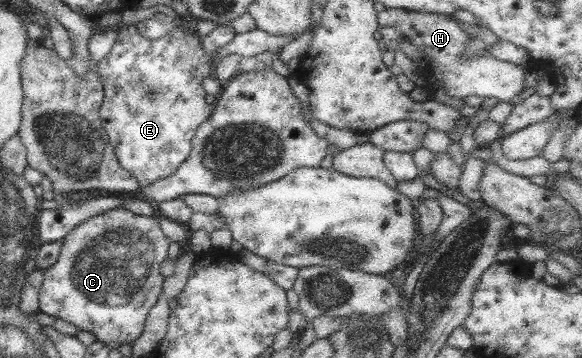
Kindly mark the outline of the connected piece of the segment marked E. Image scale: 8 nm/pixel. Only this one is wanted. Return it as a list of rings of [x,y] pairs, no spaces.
[[[179,16],[174,22],[177,28],[159,40],[147,40],[140,36],[137,30],[138,23],[130,25],[121,24],[120,27],[123,28],[117,32],[117,40],[113,45],[112,51],[106,58],[96,63],[98,75],[100,75],[100,81],[102,81],[102,88],[104,89],[104,101],[99,111],[99,118],[108,134],[108,140],[112,142],[112,146],[114,146],[114,150],[116,150],[118,162],[120,162],[124,170],[128,170],[128,172],[138,180],[139,186],[150,186],[152,182],[156,182],[160,180],[160,178],[168,178],[168,175],[174,174],[184,160],[188,158],[188,154],[190,154],[192,150],[192,138],[194,138],[196,130],[198,130],[198,127],[200,127],[215,110],[214,104],[210,105],[206,102],[207,93],[202,86],[204,78],[214,76],[213,59],[212,56],[202,51],[203,45],[200,36],[186,26],[185,20],[186,19],[180,18]]]

